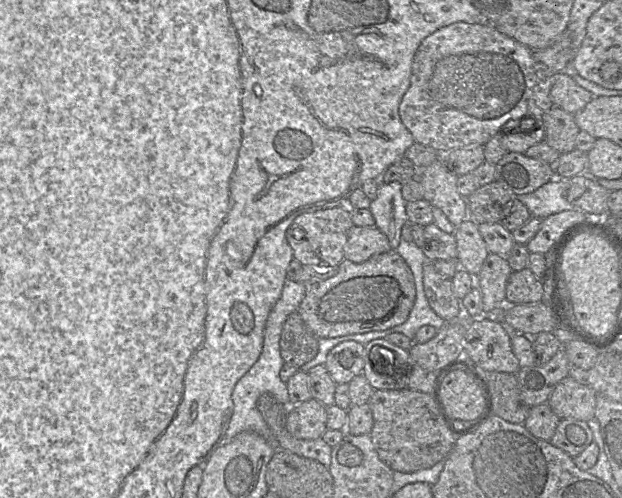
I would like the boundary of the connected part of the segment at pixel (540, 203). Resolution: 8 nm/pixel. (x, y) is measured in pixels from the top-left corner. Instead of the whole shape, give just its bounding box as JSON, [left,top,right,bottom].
[518,178,574,219]

